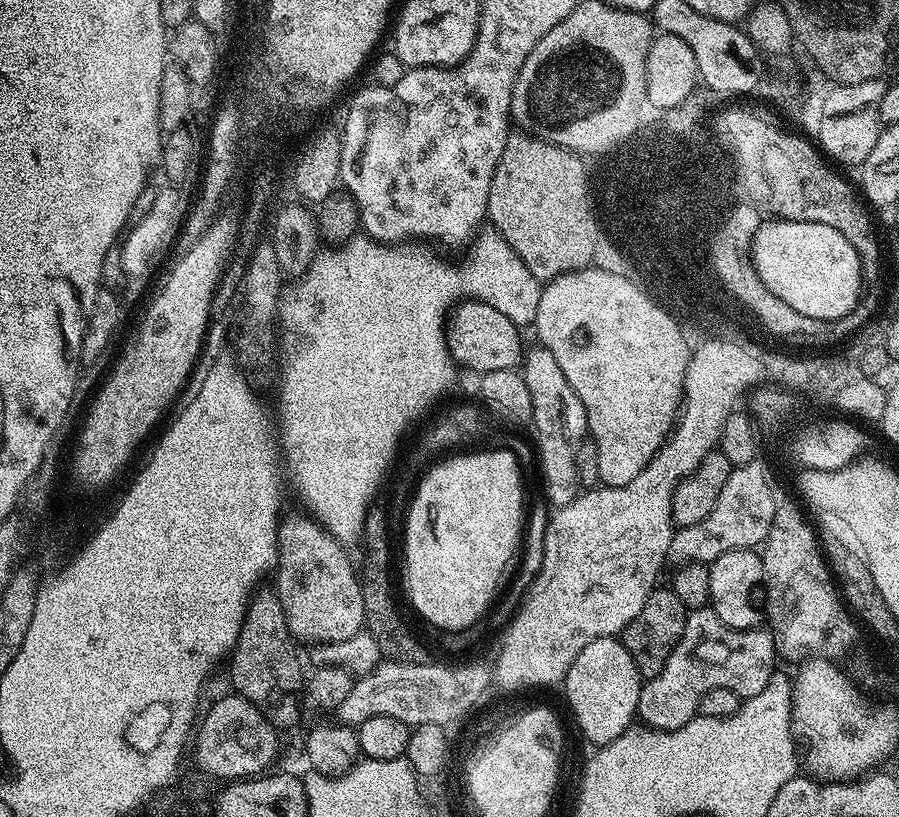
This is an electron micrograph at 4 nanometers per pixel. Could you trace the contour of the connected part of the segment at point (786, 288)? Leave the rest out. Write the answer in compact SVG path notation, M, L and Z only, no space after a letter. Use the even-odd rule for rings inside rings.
M769 219L754 234L750 257L757 278L767 286L770 294L776 295L798 314L810 319L833 322L850 314L859 303L866 284L863 266L860 265L860 258L854 246L834 227L820 222Z

